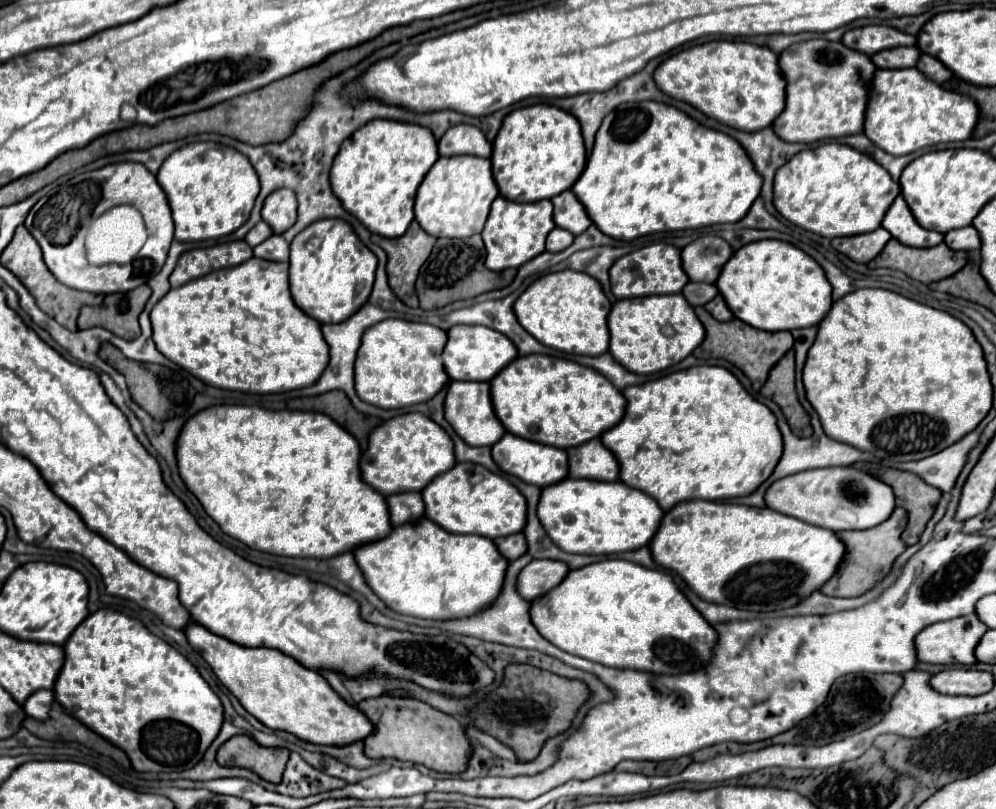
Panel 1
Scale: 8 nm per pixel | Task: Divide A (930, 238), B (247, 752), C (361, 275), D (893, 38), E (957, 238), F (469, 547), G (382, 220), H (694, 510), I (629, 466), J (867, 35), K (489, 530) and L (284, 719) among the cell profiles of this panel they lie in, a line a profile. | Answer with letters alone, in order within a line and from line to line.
A
B
C
D J
E
F
G
H
I
K
L

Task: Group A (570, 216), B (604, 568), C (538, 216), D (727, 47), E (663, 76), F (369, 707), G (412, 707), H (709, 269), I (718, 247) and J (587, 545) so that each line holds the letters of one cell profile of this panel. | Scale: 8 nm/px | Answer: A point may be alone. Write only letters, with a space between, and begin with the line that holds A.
A
B
C
D E
F G
H I
J

